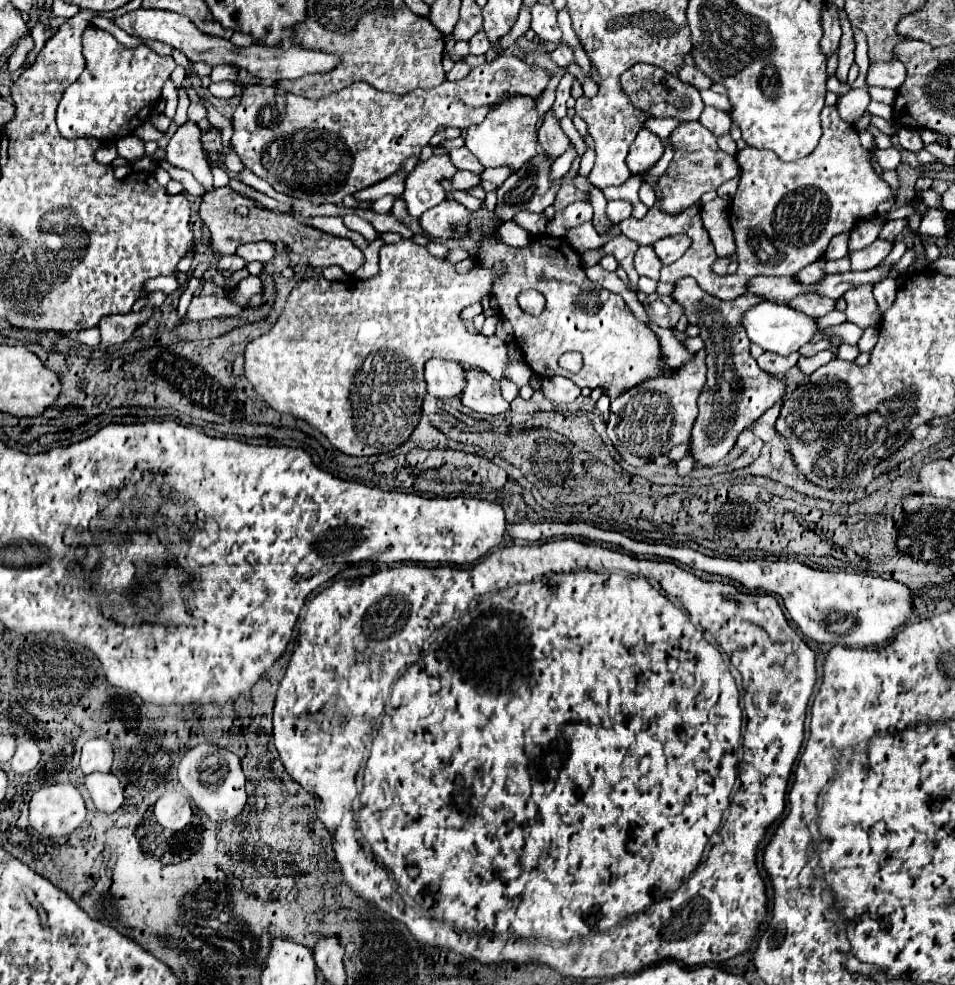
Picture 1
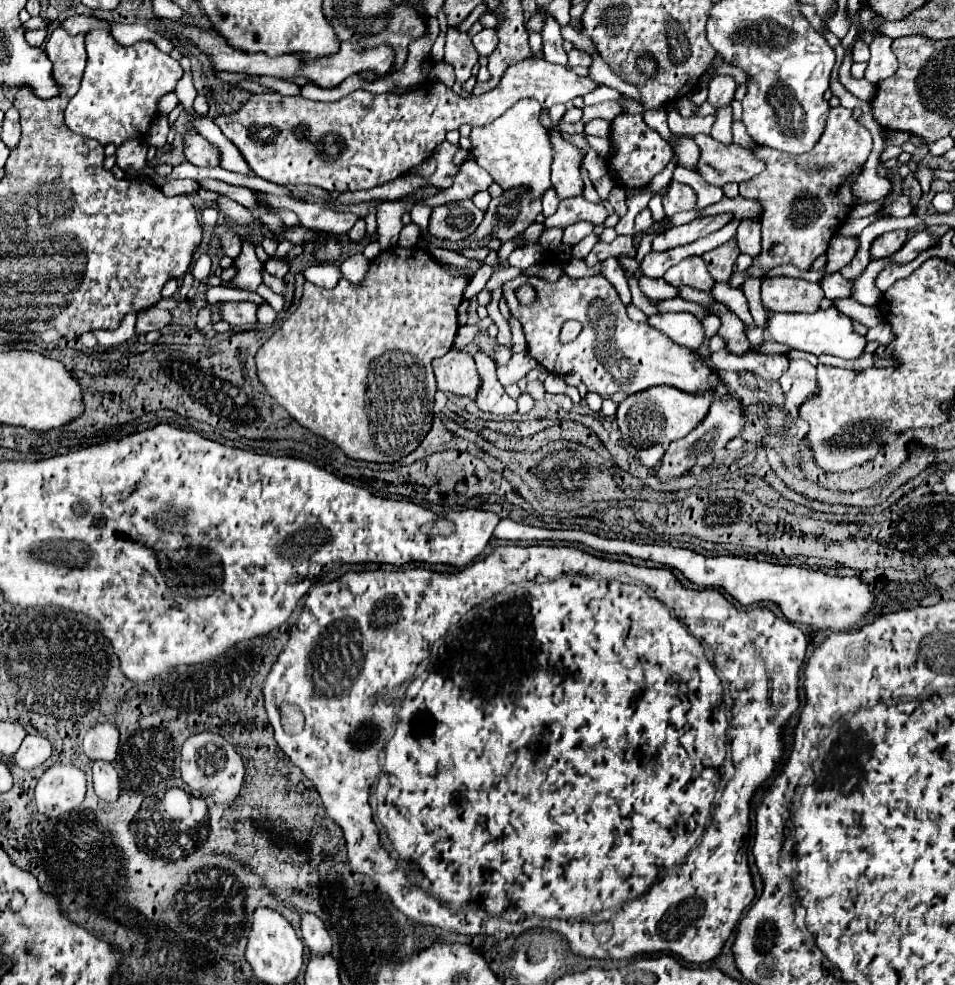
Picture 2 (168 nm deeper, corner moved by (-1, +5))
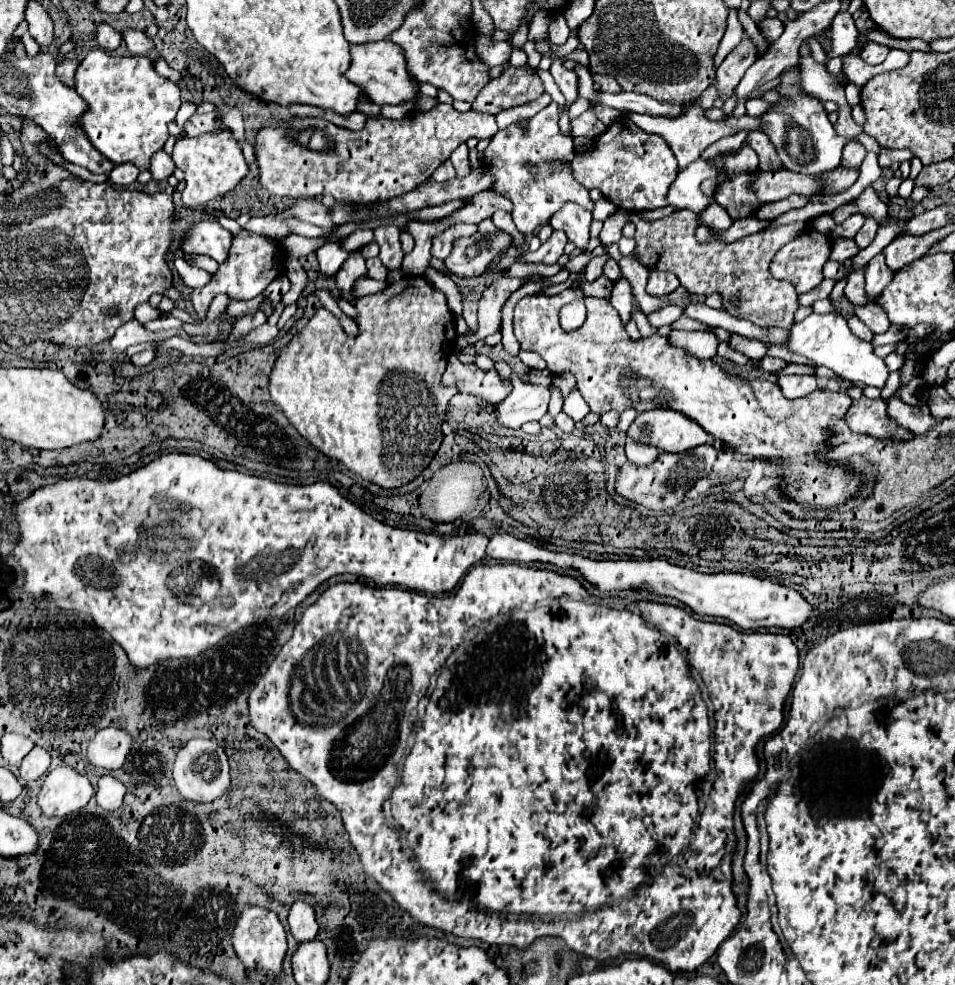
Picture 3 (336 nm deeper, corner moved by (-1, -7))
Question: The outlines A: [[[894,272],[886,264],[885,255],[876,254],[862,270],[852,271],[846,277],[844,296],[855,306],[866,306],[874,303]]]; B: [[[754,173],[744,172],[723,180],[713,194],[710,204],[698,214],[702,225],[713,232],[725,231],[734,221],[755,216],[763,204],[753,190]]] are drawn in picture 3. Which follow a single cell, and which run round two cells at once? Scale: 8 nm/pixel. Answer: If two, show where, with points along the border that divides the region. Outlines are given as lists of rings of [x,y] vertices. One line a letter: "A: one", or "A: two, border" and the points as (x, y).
A: two, border (864, 269), (864, 289), (870, 302)
B: two, border (713, 198), (723, 209), (733, 221)

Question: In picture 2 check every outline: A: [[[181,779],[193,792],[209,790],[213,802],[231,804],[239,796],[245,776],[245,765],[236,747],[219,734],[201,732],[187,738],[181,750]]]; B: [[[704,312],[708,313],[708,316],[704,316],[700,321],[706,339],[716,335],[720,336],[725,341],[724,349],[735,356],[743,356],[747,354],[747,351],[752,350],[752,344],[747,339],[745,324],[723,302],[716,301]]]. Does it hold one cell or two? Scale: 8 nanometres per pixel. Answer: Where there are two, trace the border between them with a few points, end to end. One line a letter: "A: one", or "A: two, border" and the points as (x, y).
A: one
B: two, border (708, 314), (713, 313), (720, 321), (717, 334)

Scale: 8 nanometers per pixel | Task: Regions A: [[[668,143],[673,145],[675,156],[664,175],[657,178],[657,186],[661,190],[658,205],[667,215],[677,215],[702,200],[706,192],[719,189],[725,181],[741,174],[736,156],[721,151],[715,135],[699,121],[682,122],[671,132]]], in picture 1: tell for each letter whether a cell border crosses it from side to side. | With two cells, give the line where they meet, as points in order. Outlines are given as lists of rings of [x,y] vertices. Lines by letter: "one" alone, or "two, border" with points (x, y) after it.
A: one

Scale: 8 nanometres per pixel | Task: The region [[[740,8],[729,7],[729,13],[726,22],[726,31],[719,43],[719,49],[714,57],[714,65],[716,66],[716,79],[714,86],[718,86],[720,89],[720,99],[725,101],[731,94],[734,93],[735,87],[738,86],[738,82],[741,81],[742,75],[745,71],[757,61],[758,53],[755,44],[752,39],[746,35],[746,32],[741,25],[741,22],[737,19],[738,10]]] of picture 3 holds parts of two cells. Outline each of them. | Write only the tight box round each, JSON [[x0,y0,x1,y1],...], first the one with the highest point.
[[714,7,746,67],[714,35,758,101]]

